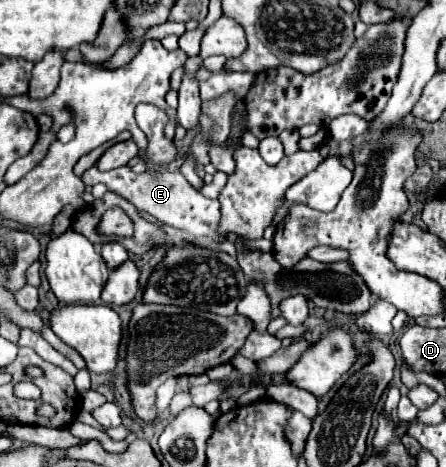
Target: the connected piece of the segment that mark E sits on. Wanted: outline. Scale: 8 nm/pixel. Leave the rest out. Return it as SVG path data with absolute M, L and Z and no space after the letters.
M128 165L112 169L112 171L100 171L98 167L90 167L82 175L82 181L84 181L84 185L90 185L90 187L96 183L104 183L110 191L120 193L130 203L134 203L140 211L156 217L164 225L184 229L196 237L208 237L208 239L212 237L218 243L224 241L224 237L218 237L214 233L214 229L220 221L220 203L216 199L208 199L208 197L200 195L178 171L154 171L154 173L138 175Z

